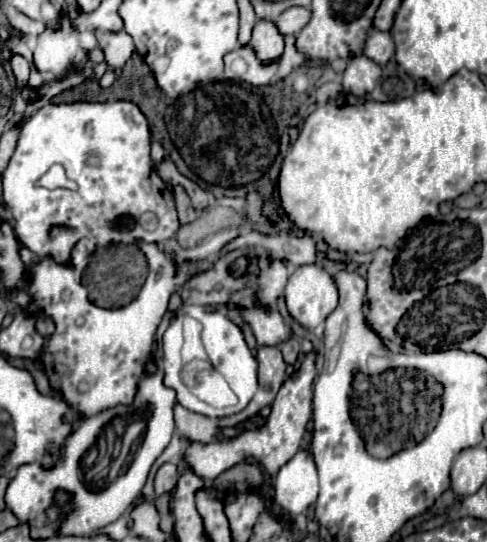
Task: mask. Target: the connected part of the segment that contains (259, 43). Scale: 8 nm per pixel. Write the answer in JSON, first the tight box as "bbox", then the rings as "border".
{"bbox":[250,21,284,65],"border":[[[260,21],[254,27],[250,45],[256,51],[256,57],[264,65],[280,61],[280,57],[284,53],[284,39],[280,37],[280,33],[272,21]]]}

